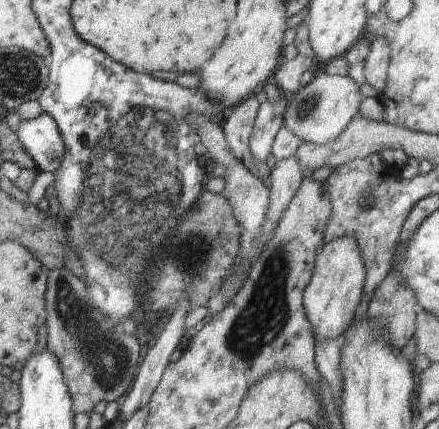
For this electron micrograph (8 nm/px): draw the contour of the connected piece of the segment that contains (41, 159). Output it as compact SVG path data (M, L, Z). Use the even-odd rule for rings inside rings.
M47 113L28 121L21 120L16 133L39 172L54 173L61 166L66 148L55 121Z

